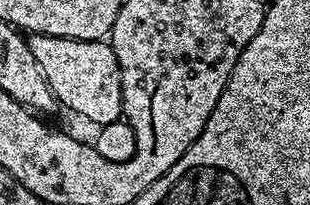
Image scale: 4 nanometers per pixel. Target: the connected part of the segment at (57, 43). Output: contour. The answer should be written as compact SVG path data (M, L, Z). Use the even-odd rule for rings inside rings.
M35 33L28 36L27 45L33 53L33 57L37 59L38 66L41 67L42 74L45 75L50 89L65 109L69 108L75 113L80 113L85 120L92 121L92 126L95 127L108 125L124 116L125 94L121 91L121 75L119 74L117 55L111 50L110 44L106 40L81 41L74 40L72 37Z

